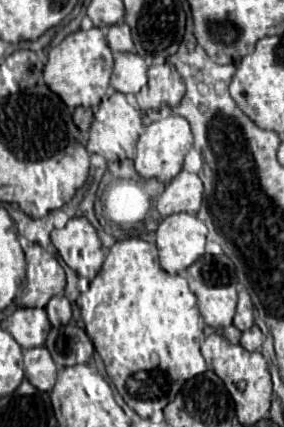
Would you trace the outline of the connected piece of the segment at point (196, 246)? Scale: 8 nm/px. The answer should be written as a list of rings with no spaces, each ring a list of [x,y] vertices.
[[[194,214],[166,216],[156,230],[160,266],[170,274],[184,272],[204,254],[206,232],[206,224]]]

